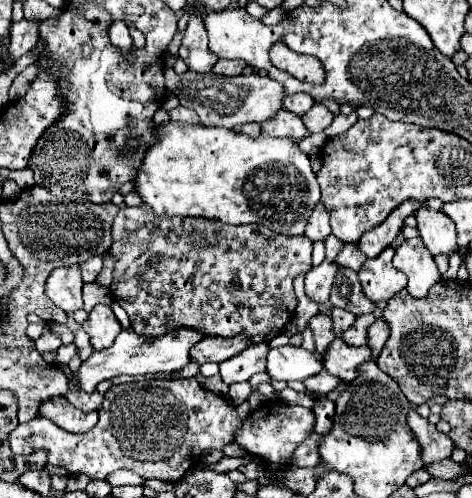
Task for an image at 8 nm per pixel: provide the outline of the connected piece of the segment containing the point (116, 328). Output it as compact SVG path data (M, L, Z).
M98 304L90 310L88 318L82 322L82 328L90 336L90 344L94 346L94 350L108 348L122 330L122 326L120 326L118 318L114 316L114 312L110 310L110 306L102 306L102 304Z

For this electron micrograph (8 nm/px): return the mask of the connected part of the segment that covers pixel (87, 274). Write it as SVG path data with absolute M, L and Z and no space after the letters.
M92 256L82 264L82 280L84 282L94 282L98 278L102 270L102 258L100 256Z

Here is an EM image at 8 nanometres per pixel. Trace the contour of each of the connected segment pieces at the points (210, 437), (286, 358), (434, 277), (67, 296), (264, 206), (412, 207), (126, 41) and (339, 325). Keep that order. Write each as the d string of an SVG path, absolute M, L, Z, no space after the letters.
M196 378L170 380L170 388L148 388L148 390L120 390L110 388L104 394L104 402L98 408L100 420L86 434L68 434L60 426L52 424L48 418L36 416L26 424L18 424L10 432L10 448L16 454L32 454L38 448L48 450L48 464L62 466L70 474L86 474L92 480L104 480L116 470L132 470L142 478L158 478L164 482L178 482L184 474L200 460L200 456L210 448L224 448L236 436L242 420L238 418L234 406L230 406L222 396L206 390L196 382Z
M282 346L268 352L266 372L272 376L272 380L306 380L322 370L322 358L302 346Z
M420 236L404 240L394 254L394 266L408 276L406 290L414 298L424 298L430 288L442 278L438 274L438 266L434 256L424 248Z
M60 266L46 280L46 296L64 312L82 308L82 280L80 266Z
M166 122L156 126L156 138L158 142L152 144L152 148L148 148L148 152L144 154L144 160L140 164L140 170L136 174L134 188L138 192L138 196L142 198L144 204L148 204L158 216L168 214L168 216L204 216L204 218L218 218L226 224L264 224L268 228L272 228L278 234L304 234L304 226L308 222L308 216L312 214L314 206L320 202L320 188L316 182L316 176L310 168L310 160L304 152L298 150L294 140L288 138L268 138L268 136L258 136L258 138L250 138L244 136L240 132L228 130L228 128L208 128L208 126L192 126L192 124L184 124L184 122Z
M406 200L404 204L400 204L400 208L394 208L392 214L388 214L388 220L384 220L384 224L378 224L376 228L372 228L370 232L366 232L360 240L358 240L358 246L360 250L368 256L368 258L374 258L378 256L386 246L392 244L392 240L396 238L396 234L400 232L402 224L404 224L404 218L414 214L418 208L426 206L426 202L422 200Z
M116 20L116 24L110 26L110 40L114 46L118 46L120 50L128 50L132 46L132 38L128 32L128 26L122 20Z
M344 308L332 310L332 322L334 322L336 336L342 336L342 332L348 330L354 324L354 320L356 320L356 316L352 316L352 312L344 312Z

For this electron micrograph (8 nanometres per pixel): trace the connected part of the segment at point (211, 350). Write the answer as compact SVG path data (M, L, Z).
M208 336L204 340L200 340L196 344L196 348L192 348L192 360L194 362L222 362L228 360L230 356L236 356L238 352L248 348L248 340L244 340L244 336L232 336L232 340L220 340L218 336Z

